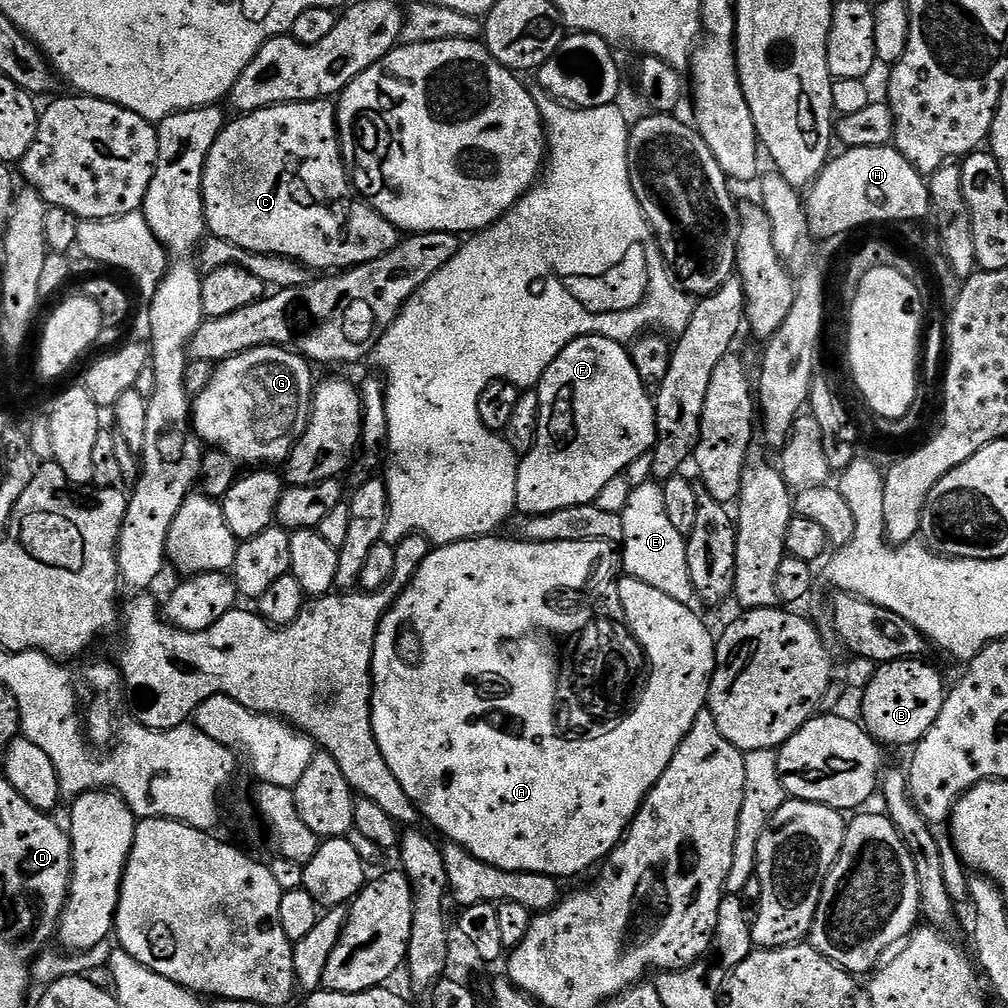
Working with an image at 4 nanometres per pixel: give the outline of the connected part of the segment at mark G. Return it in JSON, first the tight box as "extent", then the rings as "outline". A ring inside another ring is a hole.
{"extent":[192,344,314,466],"outline":[[[264,344],[260,348],[251,348],[242,354],[232,356],[229,360],[219,361],[210,378],[210,386],[206,386],[206,390],[202,390],[202,394],[198,394],[192,402],[192,426],[196,429],[197,436],[209,449],[229,456],[232,463],[237,466],[243,466],[243,464],[252,464],[248,466],[276,466],[279,460],[280,463],[287,461],[289,454],[292,453],[292,448],[300,441],[302,434],[306,434],[308,423],[312,417],[312,394],[314,391],[312,371],[314,371],[313,365],[303,356],[299,356],[297,352],[286,348],[278,348],[275,344]]]}

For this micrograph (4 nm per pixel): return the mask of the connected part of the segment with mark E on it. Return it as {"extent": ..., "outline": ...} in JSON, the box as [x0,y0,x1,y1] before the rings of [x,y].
{"extent":[620,482,696,605],"outline":[[[649,482],[633,487],[620,512],[622,518],[622,568],[627,575],[638,582],[646,582],[646,586],[654,586],[654,590],[662,590],[662,594],[670,594],[674,602],[691,605],[696,600],[696,591],[690,582],[690,566],[688,565],[688,541],[672,523],[666,514],[666,498],[664,489],[659,483]]]}

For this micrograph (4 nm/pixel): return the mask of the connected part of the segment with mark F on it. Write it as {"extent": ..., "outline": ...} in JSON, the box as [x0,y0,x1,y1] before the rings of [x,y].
{"extent":[516,336,656,517],"outline":[[[579,336],[574,342],[550,362],[546,374],[540,379],[538,385],[540,394],[540,425],[538,426],[538,438],[534,442],[531,450],[519,461],[518,470],[518,490],[516,491],[516,507],[525,517],[541,516],[557,512],[570,506],[582,506],[599,501],[599,496],[603,494],[604,487],[615,478],[616,475],[624,474],[631,463],[638,458],[649,455],[653,446],[656,445],[656,405],[650,395],[650,388],[644,384],[639,372],[632,361],[632,353],[621,341],[611,340],[605,336]]]}

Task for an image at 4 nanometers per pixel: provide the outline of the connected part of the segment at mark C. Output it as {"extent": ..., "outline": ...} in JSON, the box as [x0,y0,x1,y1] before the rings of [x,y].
{"extent":[202,98,402,274],"outline":[[[325,98],[323,100],[301,100],[298,104],[272,104],[268,108],[257,108],[254,112],[249,112],[247,114],[240,114],[235,117],[237,120],[229,119],[225,123],[224,129],[218,134],[218,138],[214,142],[214,146],[210,146],[210,154],[206,158],[206,166],[204,167],[204,177],[202,178],[202,190],[204,191],[204,217],[208,220],[207,231],[211,235],[222,238],[226,242],[230,242],[234,246],[238,246],[243,250],[243,252],[257,252],[258,254],[266,254],[267,256],[284,256],[287,260],[295,260],[304,265],[305,268],[309,270],[315,270],[317,268],[317,273],[328,274],[333,270],[347,270],[350,268],[356,268],[359,264],[365,264],[366,262],[374,262],[378,258],[382,258],[390,250],[394,250],[394,246],[400,243],[402,236],[397,228],[392,225],[386,218],[382,218],[380,212],[375,212],[372,209],[371,203],[369,201],[361,198],[356,189],[352,186],[352,181],[350,179],[350,173],[344,162],[344,152],[340,149],[340,127],[336,121],[336,104],[333,103],[331,99]]]}

